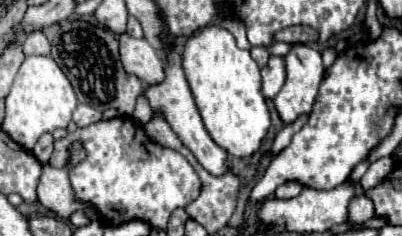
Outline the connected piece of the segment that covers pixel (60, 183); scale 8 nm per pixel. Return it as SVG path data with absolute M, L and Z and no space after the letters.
M40 162L40 166L42 166L42 176L38 182L38 202L44 208L52 210L56 216L64 220L68 220L68 216L74 210L84 210L90 218L96 218L96 212L92 210L92 206L84 206L74 200L72 186L64 170L58 170L48 162Z

